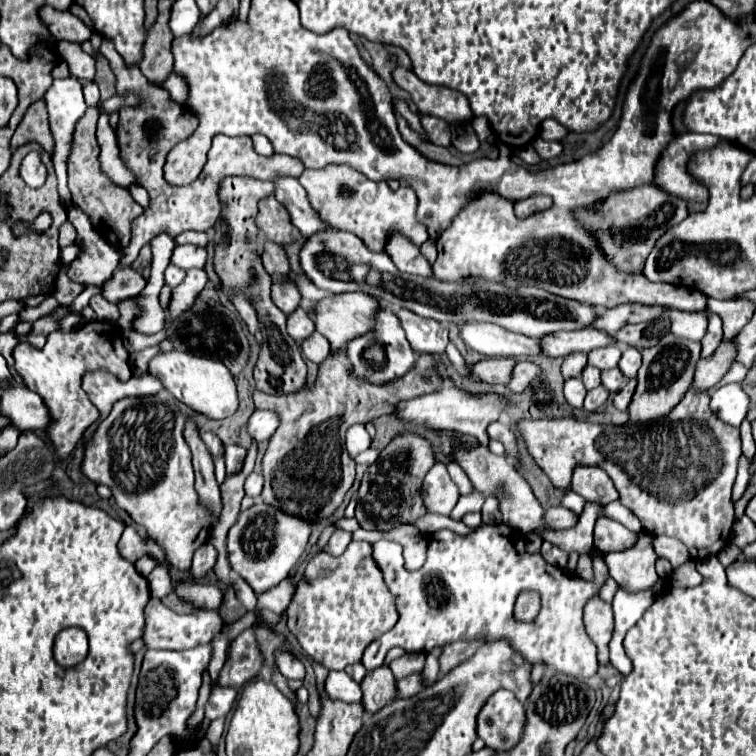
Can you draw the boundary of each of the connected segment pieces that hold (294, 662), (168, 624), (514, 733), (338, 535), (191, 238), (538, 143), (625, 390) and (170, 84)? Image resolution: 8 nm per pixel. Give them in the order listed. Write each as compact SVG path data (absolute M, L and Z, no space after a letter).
M277 648L275 650L275 662L277 662L277 668L281 670L281 674L285 674L285 678L289 678L289 680L303 680L305 678L303 664L291 652Z
M151 598L145 606L145 632L143 642L145 648L153 650L187 650L193 646L201 646L211 642L211 638L223 628L223 620L215 610L197 610L193 614L175 614L171 608L167 608L159 598Z
M509 690L493 692L477 716L479 738L499 752L519 742L525 724L525 706Z
M337 530L337 532L329 538L329 542L325 544L323 552L331 554L331 556L339 556L341 552L345 552L345 548L347 548L347 544L349 544L349 542L351 542L351 532Z
M183 232L175 238L177 244L195 244L195 246L205 246L207 244L207 234L203 232Z
M537 136L530 144L537 150L537 154L545 160L554 158L563 152L563 146L560 142L541 140L540 136Z
M629 380L629 382L627 382L627 384L613 396L613 406L615 406L617 410L627 410L635 386L637 386L637 380Z
M171 72L171 78L163 82L163 88L169 90L169 94L173 96L173 100L177 100L179 104L185 102L185 98L187 98L187 86L185 86L185 80L181 76L177 76L177 74Z

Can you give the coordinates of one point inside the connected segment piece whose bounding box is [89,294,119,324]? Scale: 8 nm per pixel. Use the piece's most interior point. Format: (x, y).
(107, 312)

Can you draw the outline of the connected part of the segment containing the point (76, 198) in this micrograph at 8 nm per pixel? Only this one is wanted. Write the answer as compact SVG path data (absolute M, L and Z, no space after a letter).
M87 108L85 116L81 116L81 120L75 126L73 146L71 146L71 154L67 158L69 190L73 194L73 202L93 222L93 228L111 246L115 246L121 252L129 244L129 238L131 238L131 220L137 218L143 212L143 208L131 198L131 194L125 188L115 186L105 174L99 172L99 162L97 162L99 146L97 146L97 140L95 140L95 124L97 124L97 118L99 118L99 110L97 108Z

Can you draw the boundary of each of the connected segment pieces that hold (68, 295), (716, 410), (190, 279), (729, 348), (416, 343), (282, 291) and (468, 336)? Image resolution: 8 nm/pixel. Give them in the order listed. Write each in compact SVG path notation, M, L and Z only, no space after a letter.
M57 278L57 288L53 292L53 296L57 298L59 304L69 304L85 286L83 284L75 284L69 278Z
M727 384L727 386L717 388L709 402L711 412L721 422L733 428L739 428L739 424L743 422L747 414L747 406L749 406L749 396L743 392L741 384Z
M187 270L185 280L173 290L173 296L169 302L171 318L177 318L185 310L189 310L205 284L207 284L207 274L203 270Z
M733 342L721 344L709 358L699 358L691 390L705 392L713 388L727 374L731 364L733 364Z
M397 310L397 318L415 352L433 356L441 356L445 352L447 328L441 322L417 316L409 310Z
M277 282L277 286L273 286L273 302L285 312L291 314L299 308L301 302L301 294L297 288L291 286L291 282Z
M465 322L459 324L459 336L467 348L489 356L489 358L519 358L539 354L539 344L535 338L509 332L497 324L487 322Z

